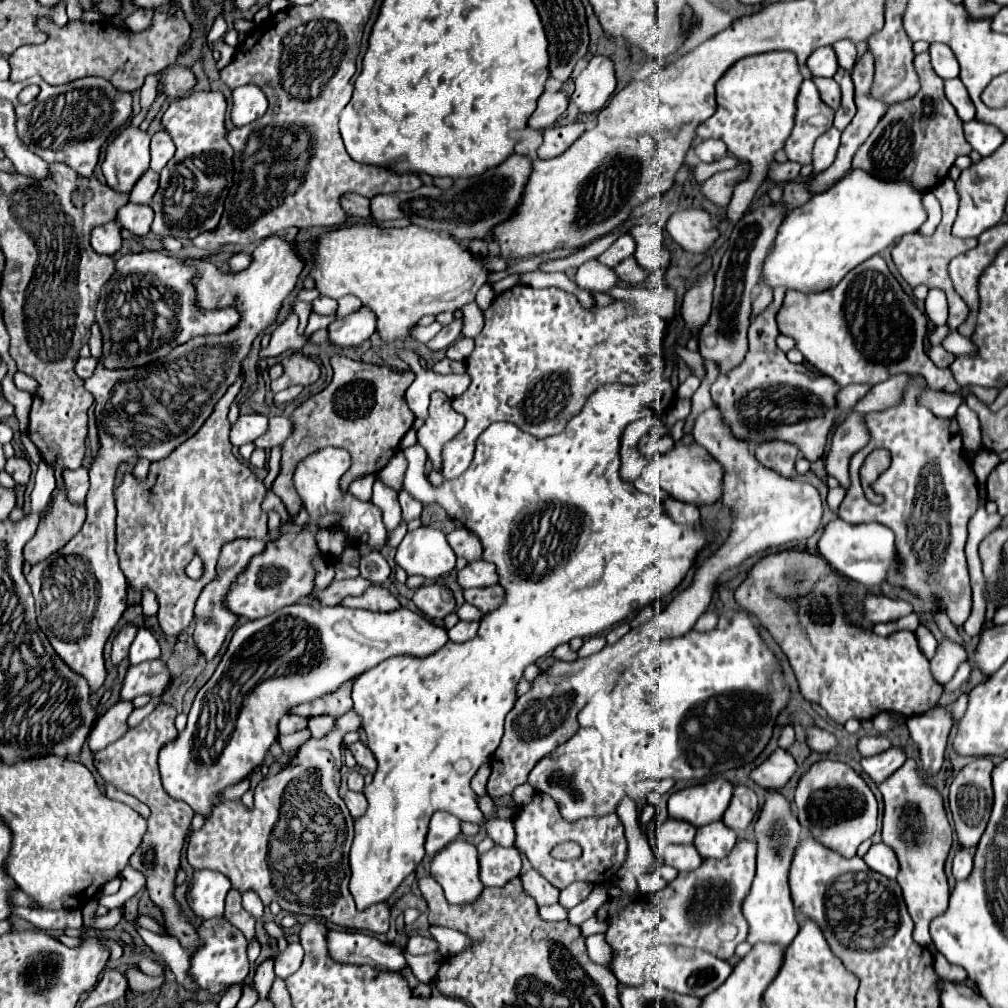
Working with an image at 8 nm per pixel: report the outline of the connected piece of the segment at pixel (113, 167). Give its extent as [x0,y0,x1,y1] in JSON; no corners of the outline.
[102,126,148,193]

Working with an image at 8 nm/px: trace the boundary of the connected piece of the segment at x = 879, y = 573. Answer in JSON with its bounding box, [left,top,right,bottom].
[818,518,900,590]

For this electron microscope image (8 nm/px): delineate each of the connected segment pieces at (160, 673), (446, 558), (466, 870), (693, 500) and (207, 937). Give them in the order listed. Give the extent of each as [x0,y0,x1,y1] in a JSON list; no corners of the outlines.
[[120,658,172,700],[398,526,456,580],[432,838,484,904],[658,444,722,504],[190,918,250,994]]

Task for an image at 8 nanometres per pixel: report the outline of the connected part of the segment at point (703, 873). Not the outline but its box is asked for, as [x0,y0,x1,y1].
[606,840,756,986]

